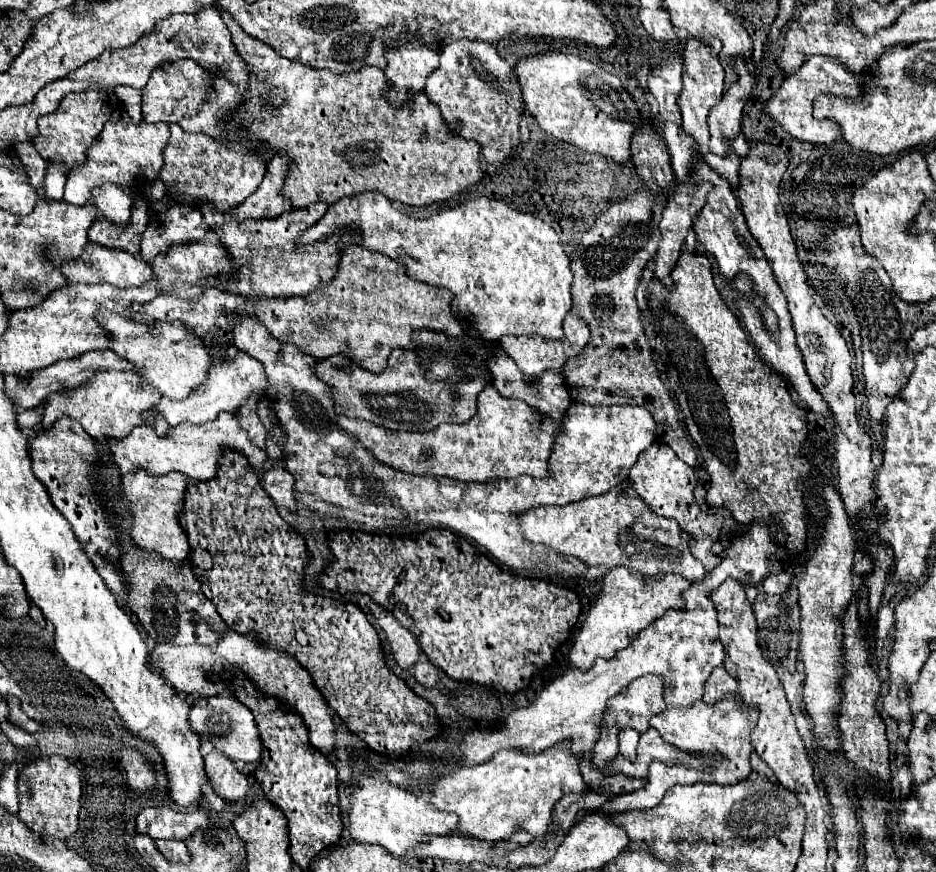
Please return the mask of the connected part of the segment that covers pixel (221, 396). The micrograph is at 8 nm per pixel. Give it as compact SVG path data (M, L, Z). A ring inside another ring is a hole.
M236 351L234 363L222 363L222 361L214 363L208 371L206 383L198 385L186 399L172 401L172 399L162 397L154 409L156 409L156 413L160 413L164 417L164 421L170 427L176 427L182 421L200 425L206 421L214 421L218 417L218 413L222 413L222 411L238 409L254 391L266 393L266 375L262 375L262 363L258 363L258 359L250 359L250 355L246 355L244 351Z

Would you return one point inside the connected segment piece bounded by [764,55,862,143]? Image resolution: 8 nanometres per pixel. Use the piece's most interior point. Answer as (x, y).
(792, 106)

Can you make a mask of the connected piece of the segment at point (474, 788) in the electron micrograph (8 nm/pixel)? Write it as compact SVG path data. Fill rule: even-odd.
M550 747L542 755L518 755L518 751L498 751L490 761L456 769L444 775L432 789L430 803L446 813L458 815L456 833L496 843L506 839L514 827L526 827L534 837L544 837L550 827L554 805L566 793L584 793L578 761L570 757L570 747Z

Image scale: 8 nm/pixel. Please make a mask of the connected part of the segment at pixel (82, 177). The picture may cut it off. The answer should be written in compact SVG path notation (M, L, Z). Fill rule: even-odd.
M116 109L112 117L106 121L98 141L90 147L90 159L70 175L64 187L64 201L72 205L90 205L92 189L102 187L104 183L116 185L134 185L134 183L152 183L158 179L158 167L162 167L162 151L168 143L168 127L164 123L150 125L146 121L132 123L130 115L124 109Z

